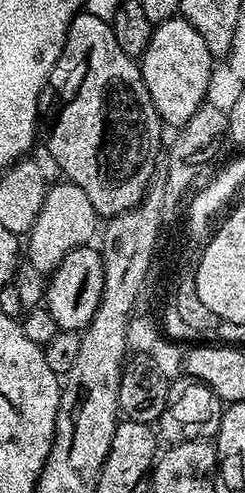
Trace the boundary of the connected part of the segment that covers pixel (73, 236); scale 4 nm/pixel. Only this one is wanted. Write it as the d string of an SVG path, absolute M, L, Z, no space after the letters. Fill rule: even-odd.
M58 180L46 189L43 208L39 216L35 216L35 224L28 232L27 241L23 246L23 254L28 262L35 264L43 272L51 272L59 268L63 256L71 252L76 246L88 246L94 240L93 233L98 233L99 215L91 200L74 182Z

